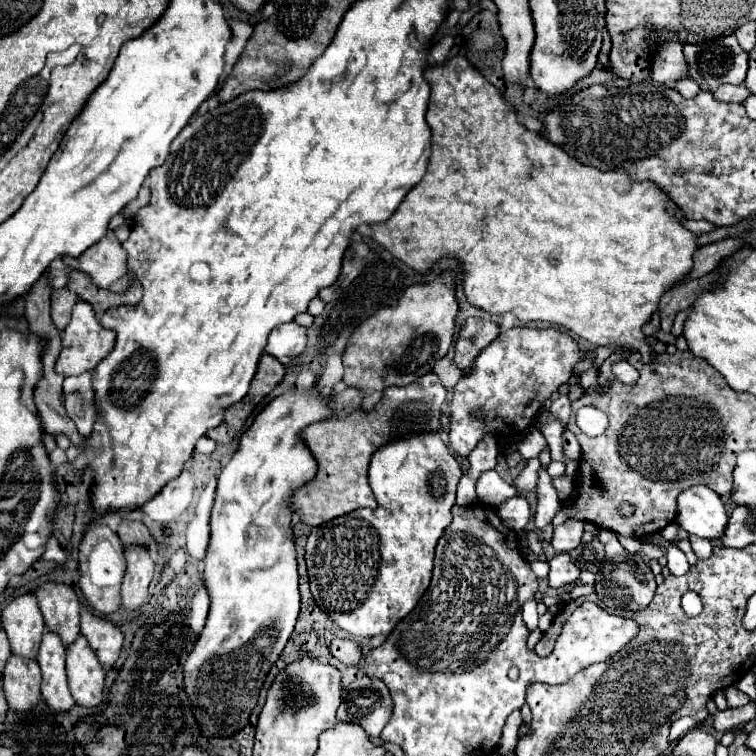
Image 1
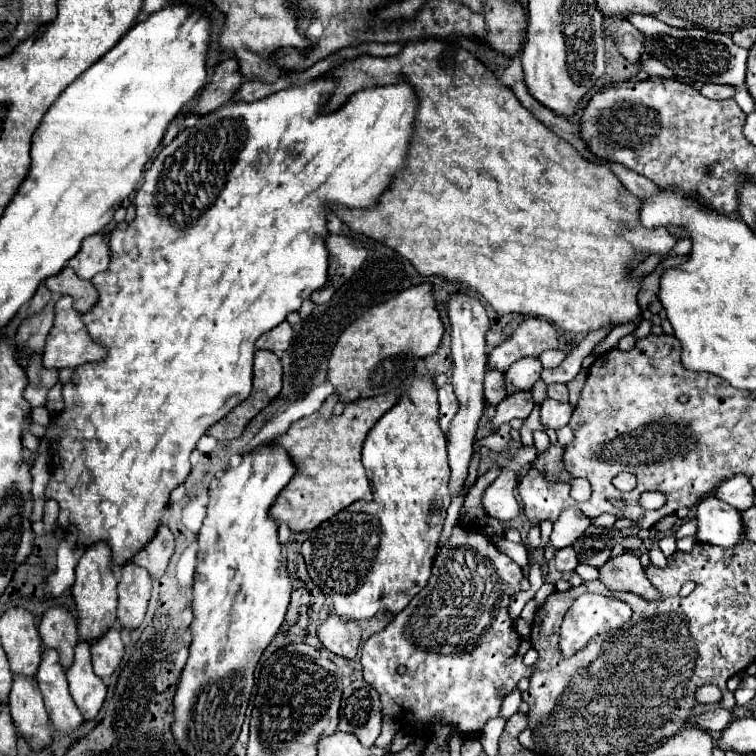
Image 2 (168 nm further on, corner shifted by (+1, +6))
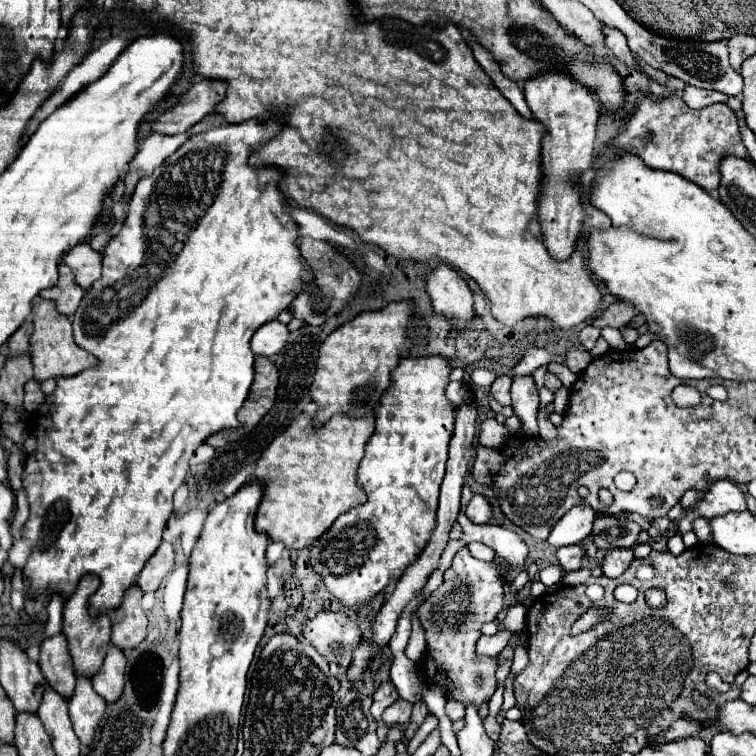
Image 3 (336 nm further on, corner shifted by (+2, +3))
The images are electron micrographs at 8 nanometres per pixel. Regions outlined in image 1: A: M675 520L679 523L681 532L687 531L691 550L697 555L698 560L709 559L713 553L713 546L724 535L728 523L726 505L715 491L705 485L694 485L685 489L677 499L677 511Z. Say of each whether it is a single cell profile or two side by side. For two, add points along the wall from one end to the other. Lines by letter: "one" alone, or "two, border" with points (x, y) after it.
A: two, border (687, 535), (693, 534), (702, 538), (708, 538), (714, 543)

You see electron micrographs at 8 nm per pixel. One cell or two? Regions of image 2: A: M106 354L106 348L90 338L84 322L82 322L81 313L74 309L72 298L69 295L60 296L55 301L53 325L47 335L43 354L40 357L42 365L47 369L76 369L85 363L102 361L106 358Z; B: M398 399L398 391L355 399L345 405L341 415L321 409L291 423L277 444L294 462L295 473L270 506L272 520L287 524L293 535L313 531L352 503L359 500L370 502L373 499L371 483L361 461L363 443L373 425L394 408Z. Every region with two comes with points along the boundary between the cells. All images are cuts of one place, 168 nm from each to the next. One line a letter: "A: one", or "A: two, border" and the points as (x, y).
A: one
B: one

